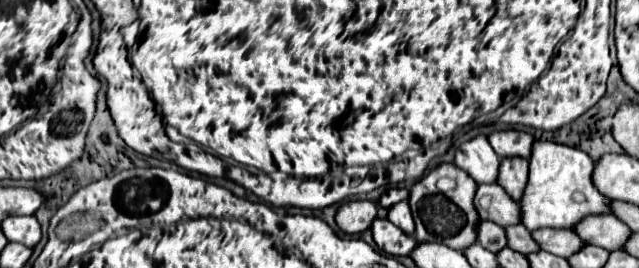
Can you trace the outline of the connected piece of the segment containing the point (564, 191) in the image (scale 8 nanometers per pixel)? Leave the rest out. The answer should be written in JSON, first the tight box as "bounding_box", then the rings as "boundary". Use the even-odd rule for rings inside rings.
{"bounding_box":[518,140,608,232],"boundary":[[[536,140],[530,154],[530,172],[526,192],[518,206],[522,208],[522,222],[530,232],[536,228],[572,228],[588,214],[608,214],[608,198],[602,196],[592,184],[590,156],[578,148],[564,144]]]}

